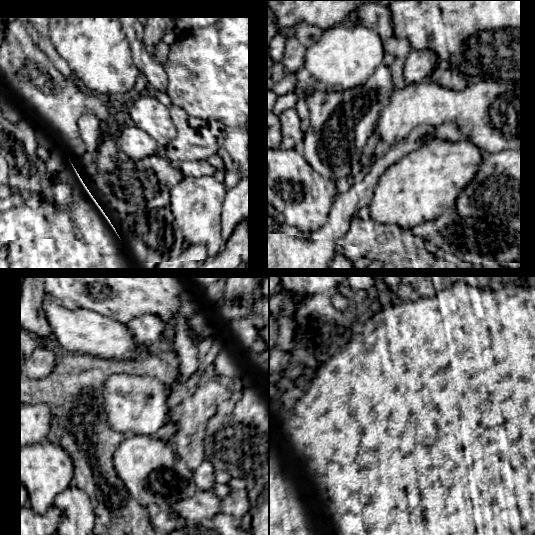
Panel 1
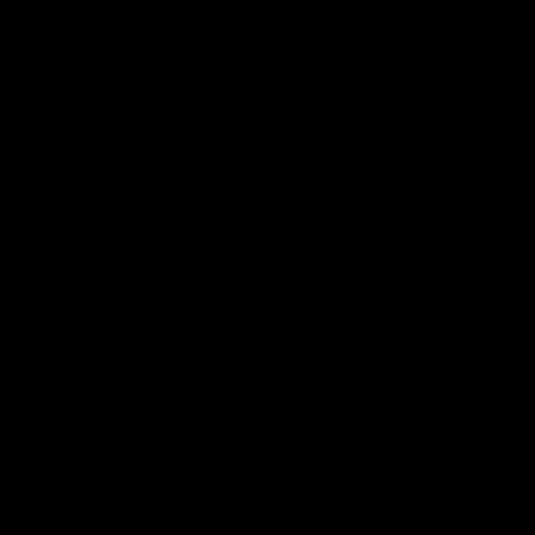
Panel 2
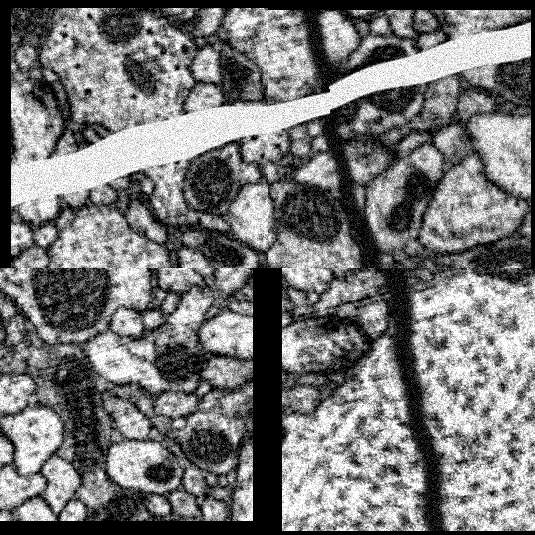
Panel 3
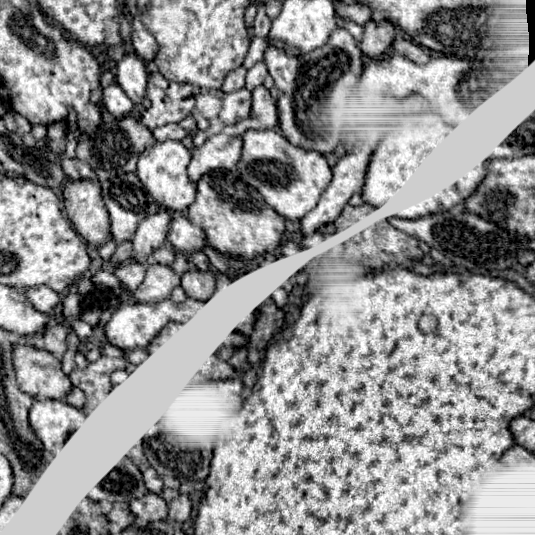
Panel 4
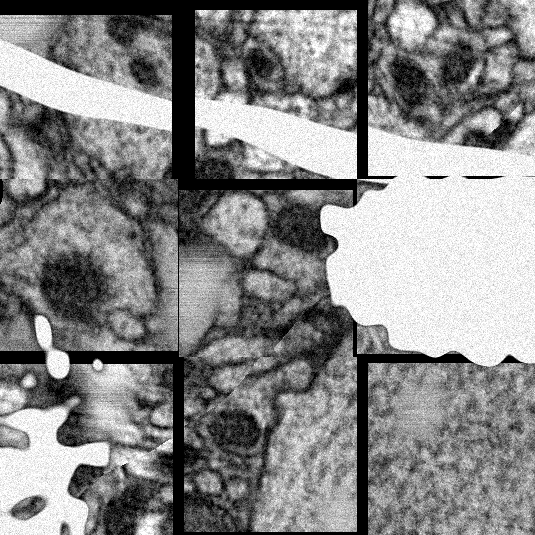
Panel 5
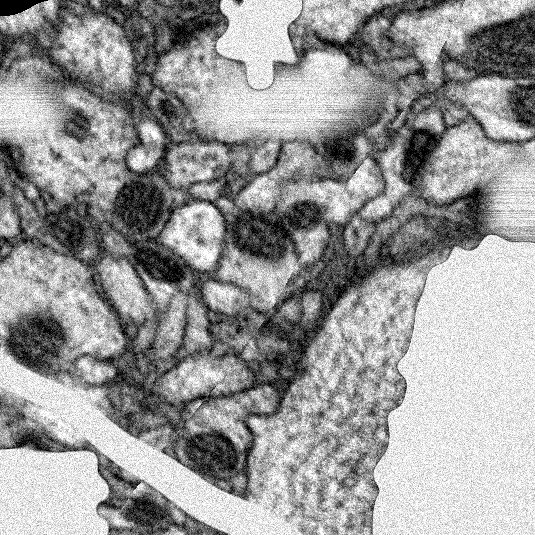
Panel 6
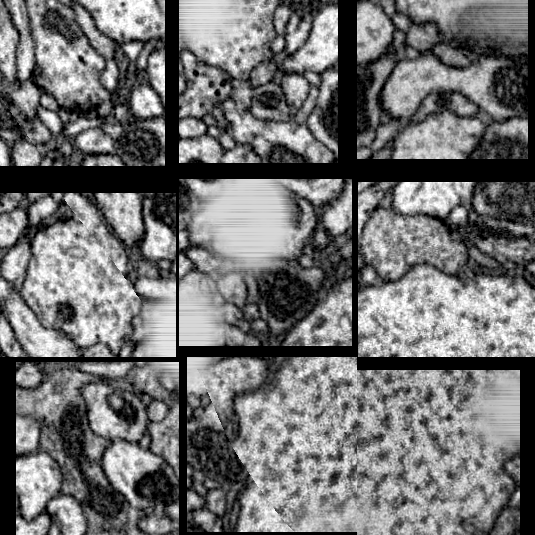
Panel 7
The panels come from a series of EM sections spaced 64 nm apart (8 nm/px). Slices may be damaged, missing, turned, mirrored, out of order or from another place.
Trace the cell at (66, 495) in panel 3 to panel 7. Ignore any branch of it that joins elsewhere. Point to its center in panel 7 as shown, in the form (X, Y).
(68, 531)

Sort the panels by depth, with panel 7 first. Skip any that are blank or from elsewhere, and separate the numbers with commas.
7, 1, 4, 6, 5, 3

